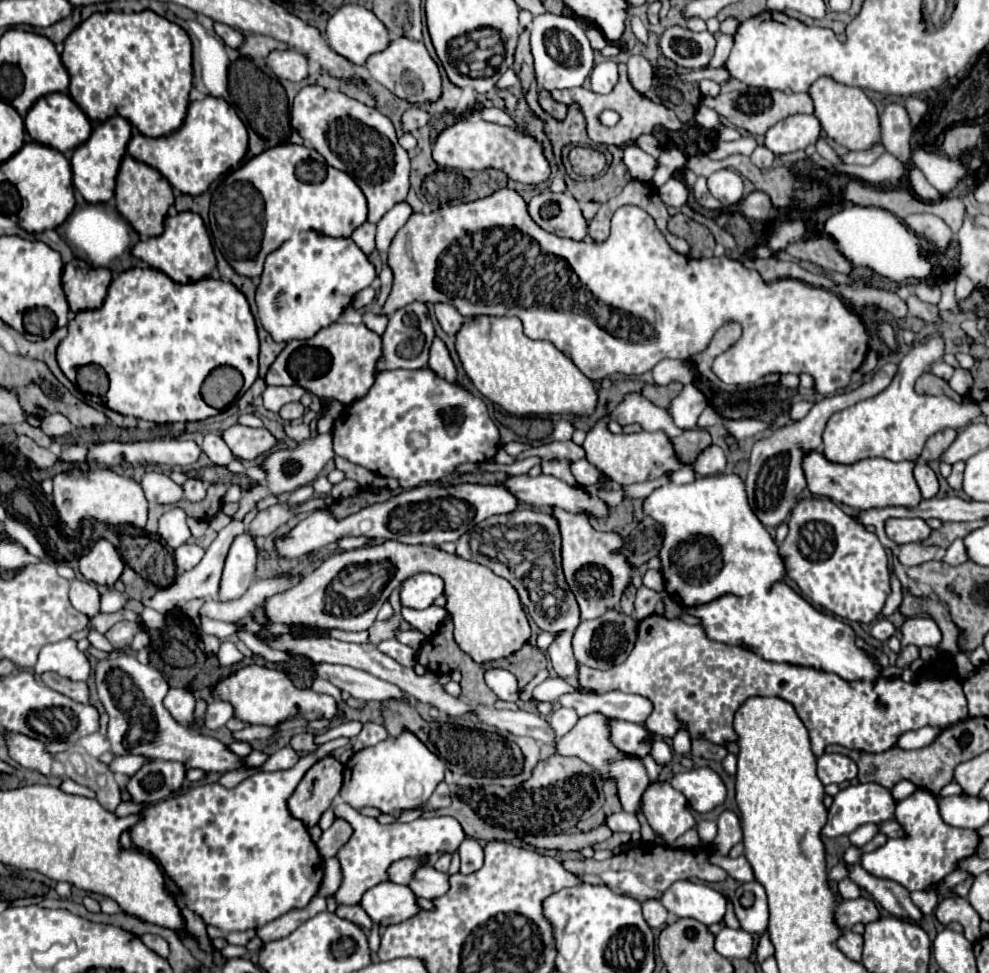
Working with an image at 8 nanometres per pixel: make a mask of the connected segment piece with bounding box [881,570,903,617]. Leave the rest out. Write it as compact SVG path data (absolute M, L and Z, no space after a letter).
M890 570L890 585L891 592L881 612L885 617L892 615L900 607L903 600L901 583L892 570Z

